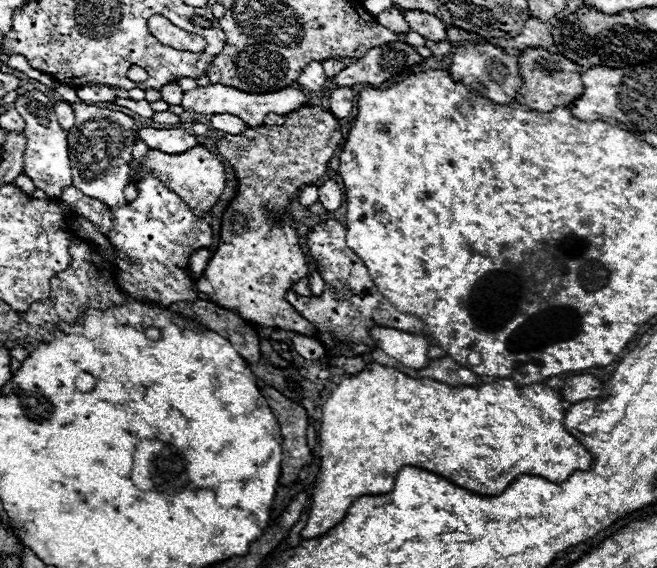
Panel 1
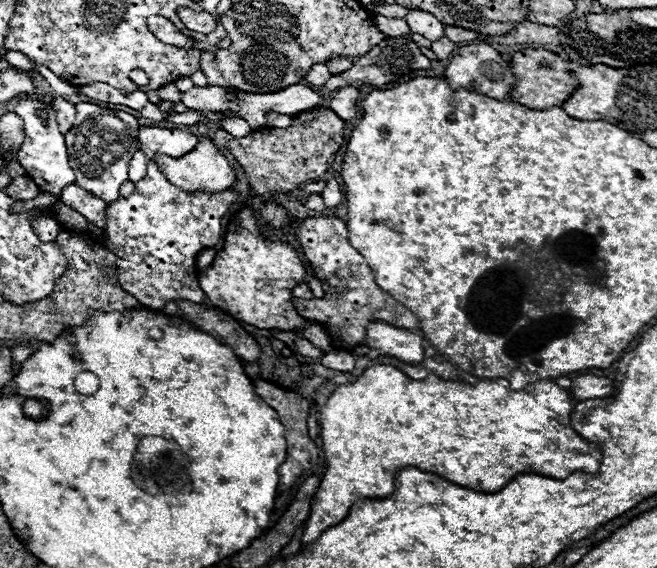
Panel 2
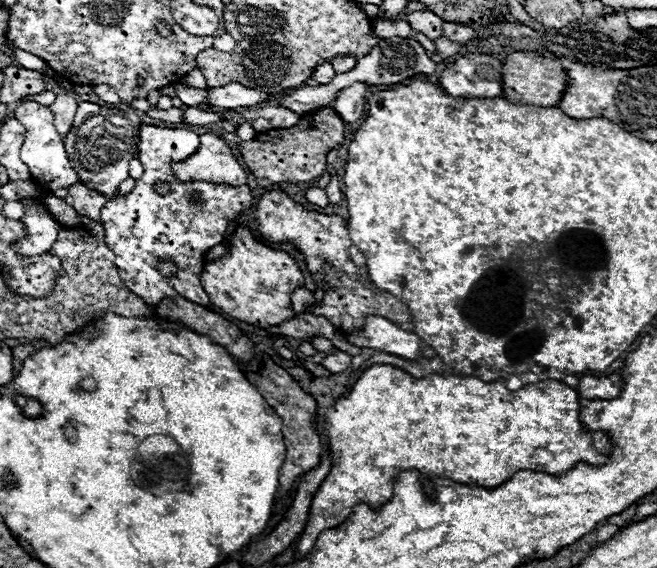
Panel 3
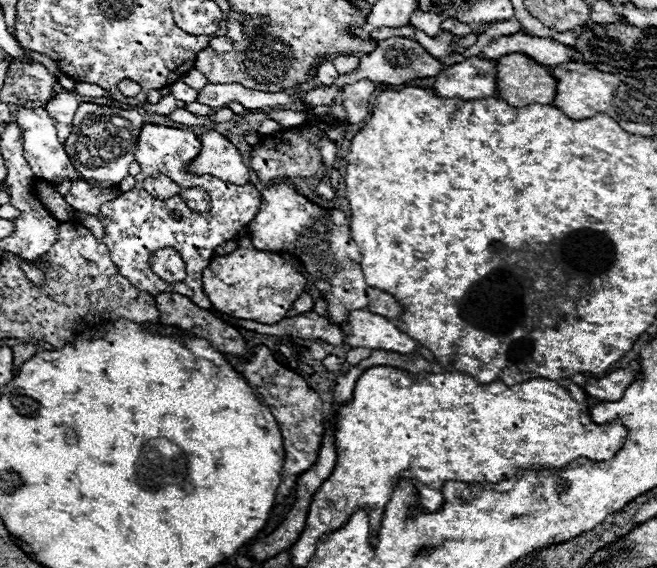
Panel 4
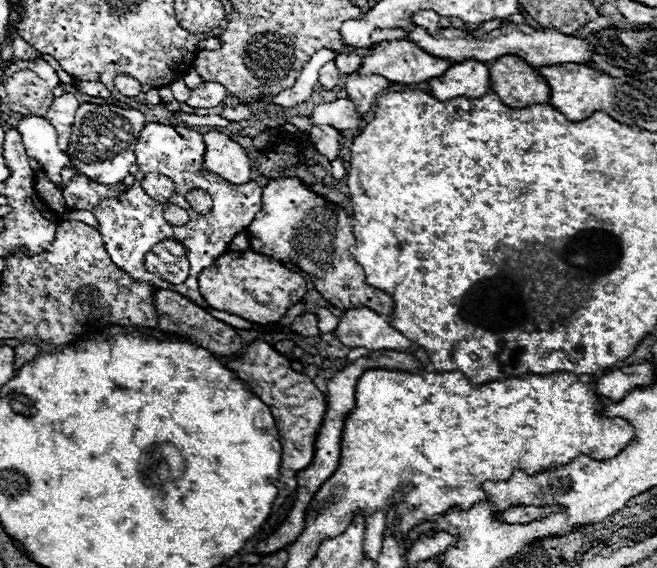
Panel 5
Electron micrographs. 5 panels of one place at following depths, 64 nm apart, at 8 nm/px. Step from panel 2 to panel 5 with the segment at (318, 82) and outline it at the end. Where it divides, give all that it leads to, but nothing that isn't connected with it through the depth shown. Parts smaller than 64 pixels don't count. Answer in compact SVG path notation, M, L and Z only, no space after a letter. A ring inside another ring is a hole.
M328 62L328 64L324 64L324 66L320 68L320 78L318 78L318 82L320 82L320 86L322 86L324 90L338 88L340 78L342 78L342 74L338 72L338 68L336 68L334 62Z

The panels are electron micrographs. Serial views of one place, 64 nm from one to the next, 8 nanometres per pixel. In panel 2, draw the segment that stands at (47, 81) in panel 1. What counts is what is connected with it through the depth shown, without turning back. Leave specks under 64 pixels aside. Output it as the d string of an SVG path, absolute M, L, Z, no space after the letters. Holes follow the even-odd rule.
M6 50L6 61L12 66L12 68L27 71L34 77L40 75L40 73L33 68L31 60L22 53L8 52L8 50Z

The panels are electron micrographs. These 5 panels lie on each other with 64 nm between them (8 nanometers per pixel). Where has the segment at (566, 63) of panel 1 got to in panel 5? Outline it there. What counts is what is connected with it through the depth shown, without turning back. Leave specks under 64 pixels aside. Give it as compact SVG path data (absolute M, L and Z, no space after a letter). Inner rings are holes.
M500 56L490 64L492 90L510 108L550 102L550 84L522 58Z

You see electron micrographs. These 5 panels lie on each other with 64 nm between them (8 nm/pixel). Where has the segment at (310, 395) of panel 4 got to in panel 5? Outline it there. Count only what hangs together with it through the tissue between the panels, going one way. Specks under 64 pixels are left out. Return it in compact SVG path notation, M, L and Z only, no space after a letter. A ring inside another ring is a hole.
M262 340L252 342L244 350L244 354L238 356L238 360L228 362L226 366L232 372L236 372L236 376L244 380L250 386L250 390L270 408L278 424L280 444L282 444L280 474L296 476L296 472L308 468L314 458L314 440L322 426L322 418L326 410L324 394L314 386L314 382L308 376L294 372L290 368L290 362Z

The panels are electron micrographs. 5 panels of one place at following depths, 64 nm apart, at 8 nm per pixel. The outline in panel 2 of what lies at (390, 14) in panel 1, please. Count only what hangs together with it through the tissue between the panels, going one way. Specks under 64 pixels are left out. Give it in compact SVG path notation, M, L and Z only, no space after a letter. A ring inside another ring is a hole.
M374 16L376 28L386 32L388 36L404 36L410 34L408 24L402 18L386 18L386 16Z

